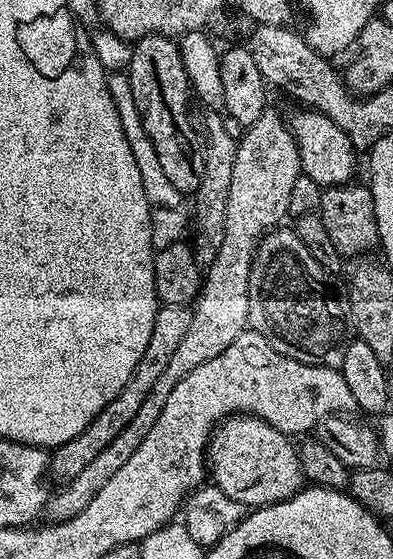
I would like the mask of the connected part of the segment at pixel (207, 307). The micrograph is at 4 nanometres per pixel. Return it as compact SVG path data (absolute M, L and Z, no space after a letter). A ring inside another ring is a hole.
M269 110L258 118L258 122L247 125L248 132L239 137L234 154L234 170L230 177L230 198L226 198L226 222L222 242L215 249L216 257L212 265L207 265L206 275L202 280L200 295L191 309L192 317L190 326L186 330L186 338L178 345L178 350L170 358L166 370L162 370L158 377L158 383L154 390L150 390L145 401L130 426L102 450L78 474L78 478L69 480L67 485L61 487L60 492L53 491L48 499L43 519L48 522L69 520L79 514L83 508L90 506L90 498L126 466L127 460L134 455L134 450L142 446L142 438L150 434L150 426L158 422L158 414L162 414L162 406L166 406L166 398L170 398L170 390L190 374L190 370L198 370L202 362L210 362L210 358L218 358L238 334L242 334L248 328L248 315L250 314L250 270L256 257L256 248L264 239L267 232L273 231L277 226L285 223L290 206L290 194L294 182L302 175L300 170L300 155L296 139L291 127L279 116L275 110Z

